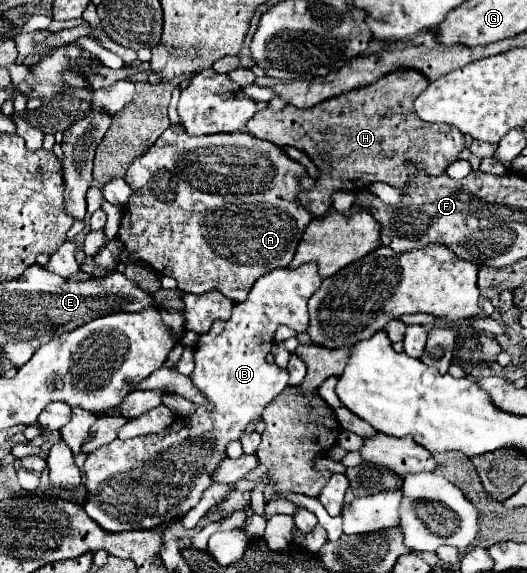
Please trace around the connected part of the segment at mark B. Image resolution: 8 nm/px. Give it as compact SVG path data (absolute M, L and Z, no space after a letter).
M304 263L296 269L274 269L272 273L260 277L250 291L250 297L244 303L236 303L232 309L232 317L228 321L216 321L208 333L204 333L194 347L194 371L190 375L192 383L208 397L212 403L212 411L204 407L196 407L196 413L184 417L192 421L188 429L180 429L176 433L160 435L144 435L128 441L114 439L110 445L104 445L92 451L84 465L84 487L86 487L86 503L84 511L92 521L96 521L104 531L120 533L130 529L152 529L156 525L174 521L188 513L198 505L202 493L210 487L208 473L216 469L216 461L226 457L226 445L230 439L240 439L242 431L248 423L262 417L262 411L274 397L288 385L288 371L278 369L276 365L268 365L266 355L270 353L274 333L280 325L288 325L290 329L302 333L308 327L308 299L320 287L322 279L318 275L316 263Z

